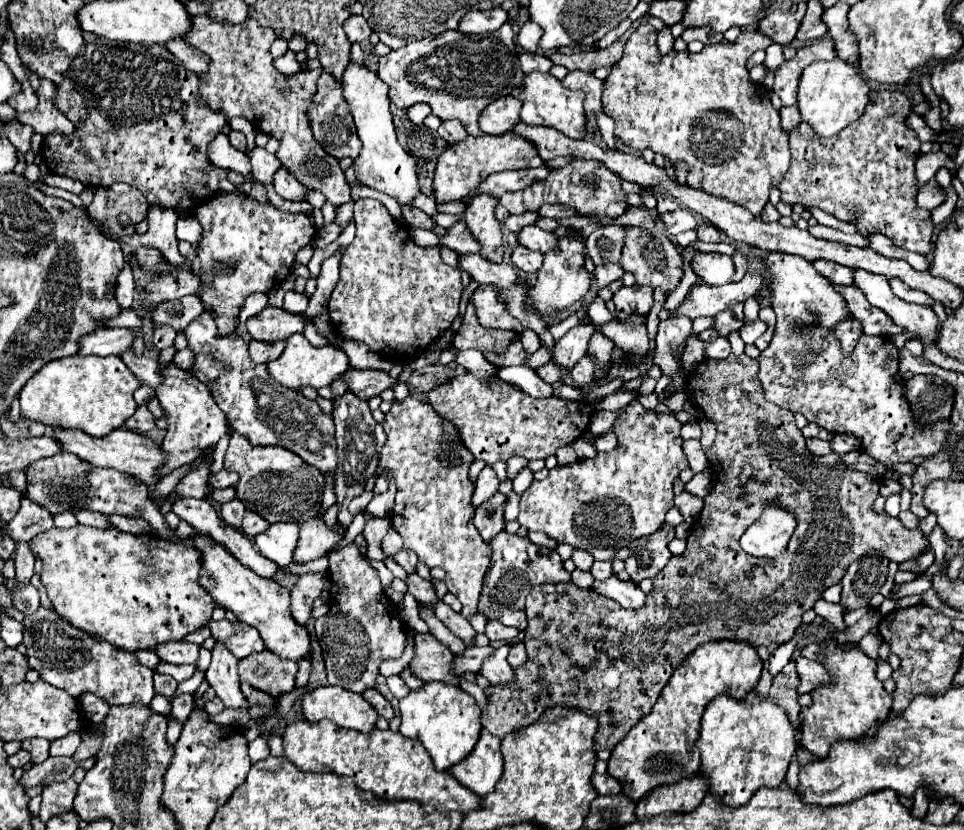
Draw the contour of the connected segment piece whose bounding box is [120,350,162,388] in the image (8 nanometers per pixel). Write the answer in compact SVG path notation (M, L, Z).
M132 350L124 352L120 356L124 360L124 364L132 370L132 374L142 382L148 384L150 388L158 388L158 384L162 384L162 372L160 372L160 364L156 360L148 360L144 356L136 358L132 354Z

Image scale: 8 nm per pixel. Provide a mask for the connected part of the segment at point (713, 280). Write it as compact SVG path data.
M708 252L708 254L696 254L692 258L692 266L694 266L694 272L706 284L714 284L714 286L732 282L732 276L734 276L734 270L736 270L732 256L712 254L712 252Z

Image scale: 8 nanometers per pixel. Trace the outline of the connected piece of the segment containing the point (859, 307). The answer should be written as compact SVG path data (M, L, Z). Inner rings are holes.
M836 286L836 290L848 300L848 308L862 322L864 334L892 336L892 334L906 332L904 328L900 328L898 324L894 324L892 318L884 310L870 306L868 300L866 300L866 296L864 296L864 292L858 290L856 286Z

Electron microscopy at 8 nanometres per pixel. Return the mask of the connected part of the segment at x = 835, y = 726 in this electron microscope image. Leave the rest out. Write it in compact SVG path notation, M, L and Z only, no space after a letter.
M830 640L826 654L818 656L818 662L826 664L832 682L830 686L816 688L812 692L812 706L802 710L802 746L824 760L834 742L862 740L870 730L878 730L892 714L892 694L888 694L876 678L876 662L860 648L844 652L834 640Z

